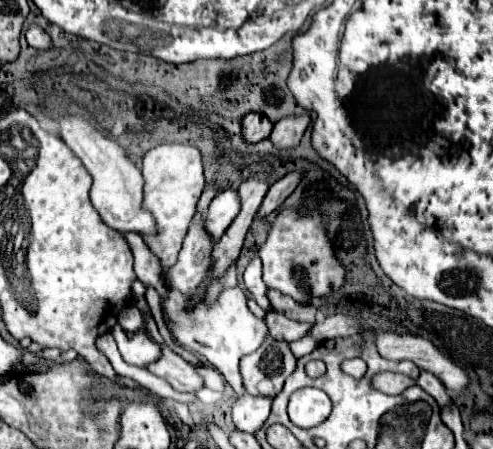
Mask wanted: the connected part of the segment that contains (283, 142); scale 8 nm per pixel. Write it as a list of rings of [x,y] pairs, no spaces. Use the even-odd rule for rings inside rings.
[[[294,114],[282,118],[278,124],[274,124],[274,130],[270,134],[270,140],[278,148],[292,148],[300,142],[304,130],[310,124],[310,114]]]

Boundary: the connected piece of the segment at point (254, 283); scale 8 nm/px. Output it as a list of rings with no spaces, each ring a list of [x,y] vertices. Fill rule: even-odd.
[[[254,256],[250,262],[248,262],[248,266],[246,266],[246,270],[244,270],[244,284],[246,284],[246,288],[248,288],[248,292],[250,292],[250,296],[258,302],[258,306],[260,308],[264,308],[264,310],[272,310],[272,306],[270,306],[270,302],[268,302],[268,298],[266,298],[266,284],[264,284],[264,280],[262,280],[262,264],[260,264],[260,258],[258,256]]]

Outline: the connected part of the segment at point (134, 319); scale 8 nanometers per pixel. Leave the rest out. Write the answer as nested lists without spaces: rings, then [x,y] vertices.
[[[126,306],[120,314],[120,322],[122,322],[122,328],[126,332],[138,332],[142,328],[142,314],[138,312],[138,308],[134,306]]]

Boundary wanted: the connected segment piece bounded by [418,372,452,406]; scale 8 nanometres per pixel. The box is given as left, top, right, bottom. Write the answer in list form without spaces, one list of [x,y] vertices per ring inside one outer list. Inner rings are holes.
[[[420,372],[420,378],[418,378],[418,386],[422,386],[440,406],[446,406],[450,404],[450,396],[446,394],[446,388],[444,384],[432,374],[432,372]]]

